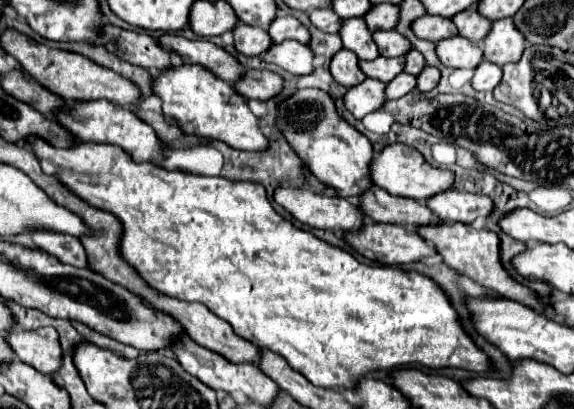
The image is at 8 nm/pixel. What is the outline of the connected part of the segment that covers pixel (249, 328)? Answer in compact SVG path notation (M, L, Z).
M32 135L26 139L26 145L30 145L30 151L36 155L36 159L40 161L42 171L46 175L56 177L64 187L68 187L74 195L78 195L88 205L102 209L102 211L108 211L120 219L122 229L124 229L124 233L120 237L120 257L124 257L124 261L128 261L128 265L132 265L150 287L158 289L164 295L182 299L182 301L204 303L214 315L228 321L232 325L232 329L236 331L236 335L258 345L260 349L264 347L264 349L272 349L272 351L280 353L292 365L292 369L300 371L314 385L320 385L326 389L328 387L352 389L356 385L358 377L366 375L368 371L378 371L378 369L392 371L392 369L398 369L398 367L404 367L410 363L422 363L432 369L460 367L460 369L468 369L474 373L482 373L488 369L488 357L464 333L464 329L460 327L460 321L458 321L458 313L452 309L452 305L448 303L448 297L434 281L430 281L428 277L424 277L420 273L404 271L398 267L364 265L364 263L356 261L348 251L332 247L326 241L314 237L312 233L294 227L290 221L286 221L282 215L278 215L272 209L272 205L266 197L266 191L260 183L228 181L224 177L200 177L200 175L192 175L192 173L184 173L184 171L166 171L164 167L160 167L156 163L132 161L132 157L128 157L124 153L124 149L120 149L118 145L112 147L112 145L90 143L90 141L82 141L82 139L74 139L70 147L54 147L48 141Z

